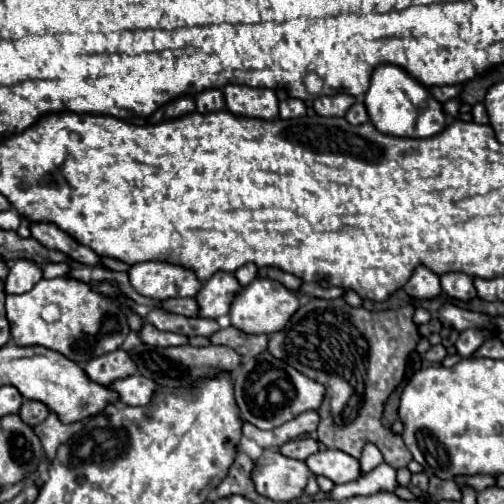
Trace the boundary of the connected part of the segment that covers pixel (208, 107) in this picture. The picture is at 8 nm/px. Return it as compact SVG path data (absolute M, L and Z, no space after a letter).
M208 89L196 95L196 111L198 113L212 113L212 111L222 111L224 105L224 95L220 89Z

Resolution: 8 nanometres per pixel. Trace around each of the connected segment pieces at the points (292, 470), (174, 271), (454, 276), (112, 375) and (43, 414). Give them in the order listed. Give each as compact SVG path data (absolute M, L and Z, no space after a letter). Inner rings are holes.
M266 449L262 457L256 461L250 477L260 495L272 501L288 503L304 495L308 467L302 461L288 459L278 451Z
M166 261L136 263L128 275L140 295L160 301L170 297L194 297L202 285L192 271Z
M444 273L440 275L442 289L446 295L460 299L460 301L470 301L476 297L476 289L472 285L472 279L466 273Z
M118 349L118 351L112 351L108 355L100 355L96 359L90 359L86 363L84 371L86 371L88 379L92 379L94 383L108 385L114 379L134 375L138 369L136 369L136 363L130 359L130 355L126 351Z
M26 399L26 401L22 403L18 415L24 419L24 423L28 423L30 427L36 427L38 423L42 423L42 421L48 417L48 413L50 413L50 409L48 409L44 403Z

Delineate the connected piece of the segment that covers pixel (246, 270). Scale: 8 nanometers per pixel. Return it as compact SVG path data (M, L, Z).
M249 263L235 272L235 277L242 286L249 285L257 276L258 268L255 264Z

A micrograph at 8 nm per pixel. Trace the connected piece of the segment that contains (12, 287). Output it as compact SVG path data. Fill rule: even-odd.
M16 259L6 279L6 293L26 293L42 279L42 269L34 261Z

